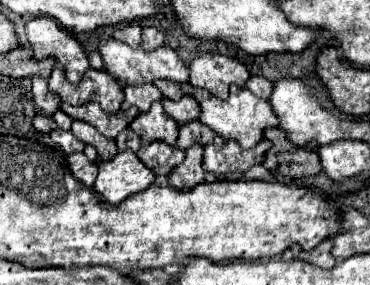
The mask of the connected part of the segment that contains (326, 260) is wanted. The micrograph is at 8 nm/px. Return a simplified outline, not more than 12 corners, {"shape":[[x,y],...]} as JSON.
{"shape":[[324,240],[310,252],[300,250],[296,258],[320,268],[336,264],[332,240]]}

